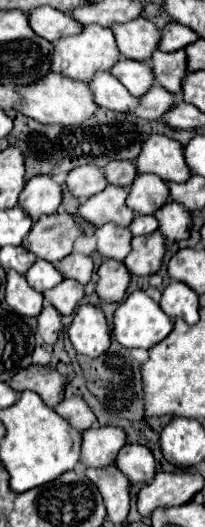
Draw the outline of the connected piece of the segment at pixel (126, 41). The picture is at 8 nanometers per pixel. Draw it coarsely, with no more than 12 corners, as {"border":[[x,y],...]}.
{"border":[[144,17],[112,25],[126,59],[148,61],[160,29]]}

